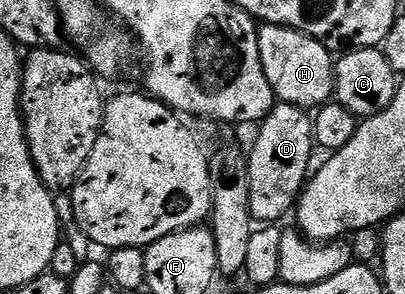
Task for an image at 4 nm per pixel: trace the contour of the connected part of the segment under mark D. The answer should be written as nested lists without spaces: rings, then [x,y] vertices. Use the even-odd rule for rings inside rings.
[[[276,102],[275,107],[258,124],[259,132],[255,135],[255,144],[249,147],[247,168],[249,169],[249,207],[251,218],[259,225],[275,225],[287,214],[296,210],[299,196],[309,178],[311,167],[311,150],[316,150],[315,124],[312,116],[304,108],[288,103]]]

